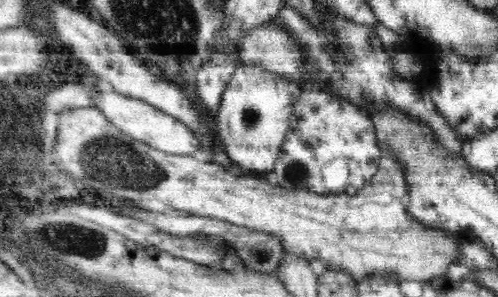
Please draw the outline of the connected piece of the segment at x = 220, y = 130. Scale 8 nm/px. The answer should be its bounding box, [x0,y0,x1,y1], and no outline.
[214,63,302,176]

